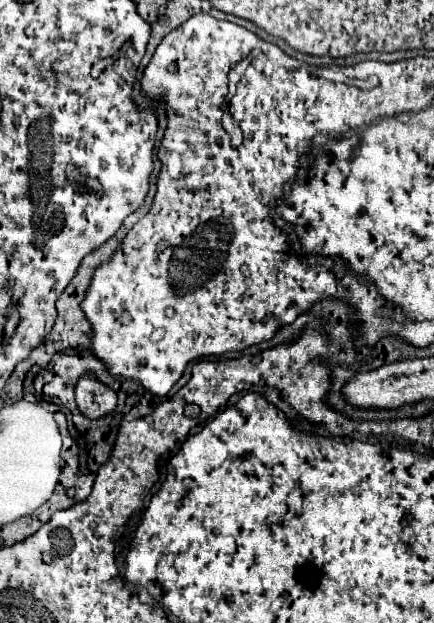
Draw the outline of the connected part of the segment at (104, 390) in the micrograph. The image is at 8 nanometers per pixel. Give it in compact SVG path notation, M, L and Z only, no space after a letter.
M85 376L85 378L81 378L77 382L75 402L77 402L79 412L85 418L95 420L95 418L107 416L107 414L111 414L115 410L117 394L111 388L107 388L105 384L99 384L97 380Z

